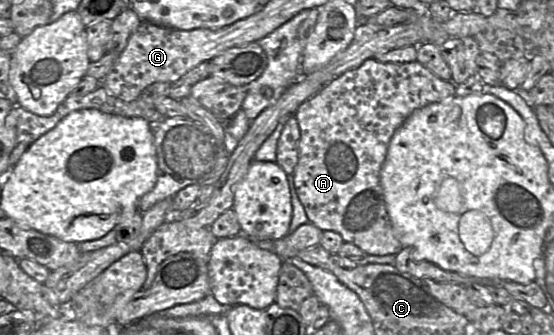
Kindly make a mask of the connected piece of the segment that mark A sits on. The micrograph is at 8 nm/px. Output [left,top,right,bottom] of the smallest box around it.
[293,59,456,255]

